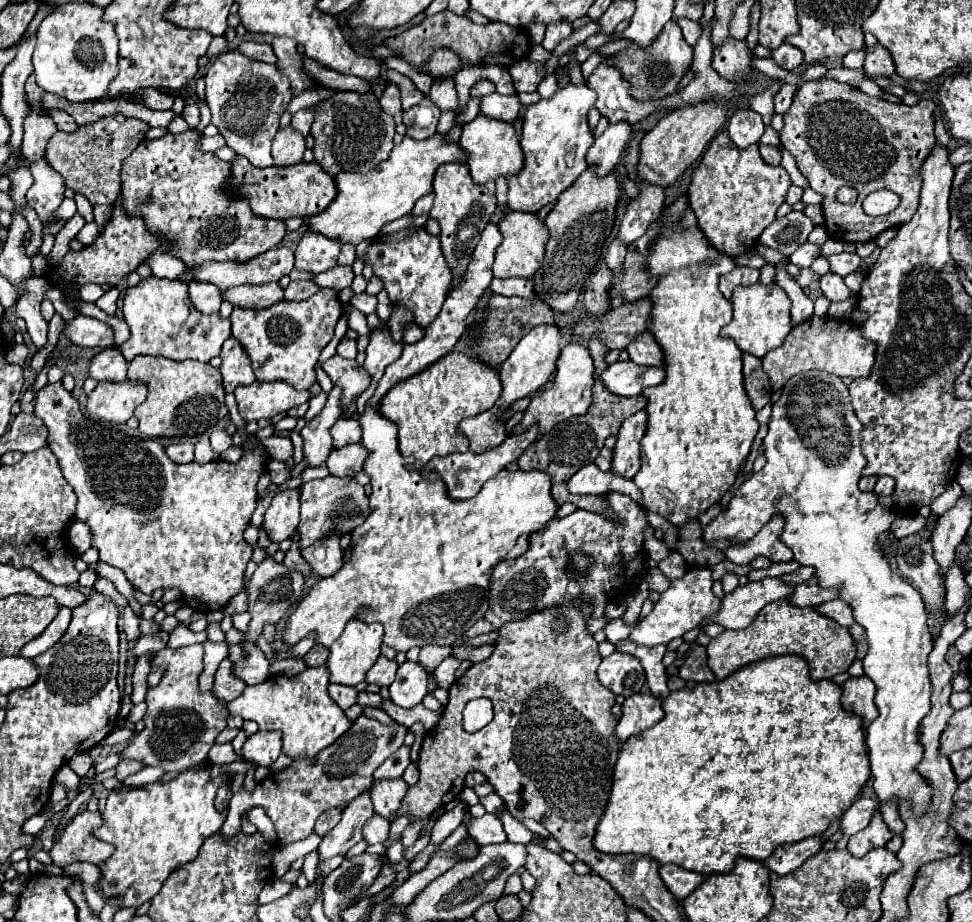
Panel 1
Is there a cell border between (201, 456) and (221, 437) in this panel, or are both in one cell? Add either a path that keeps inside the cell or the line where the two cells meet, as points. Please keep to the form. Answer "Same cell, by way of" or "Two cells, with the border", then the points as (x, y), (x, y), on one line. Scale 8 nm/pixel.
Two cells, with the border (207, 436), (209, 438), (209, 442), (211, 443), (212, 449), (219, 456)

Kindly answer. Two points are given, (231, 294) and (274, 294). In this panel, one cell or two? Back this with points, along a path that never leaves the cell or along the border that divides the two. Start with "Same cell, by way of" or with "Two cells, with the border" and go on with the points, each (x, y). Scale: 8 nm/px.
Same cell, by way of (253, 290)

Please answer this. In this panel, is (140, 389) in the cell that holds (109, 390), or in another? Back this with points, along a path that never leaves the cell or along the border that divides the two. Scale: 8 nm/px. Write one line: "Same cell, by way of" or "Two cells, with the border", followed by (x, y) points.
Same cell, by way of (125, 392)

